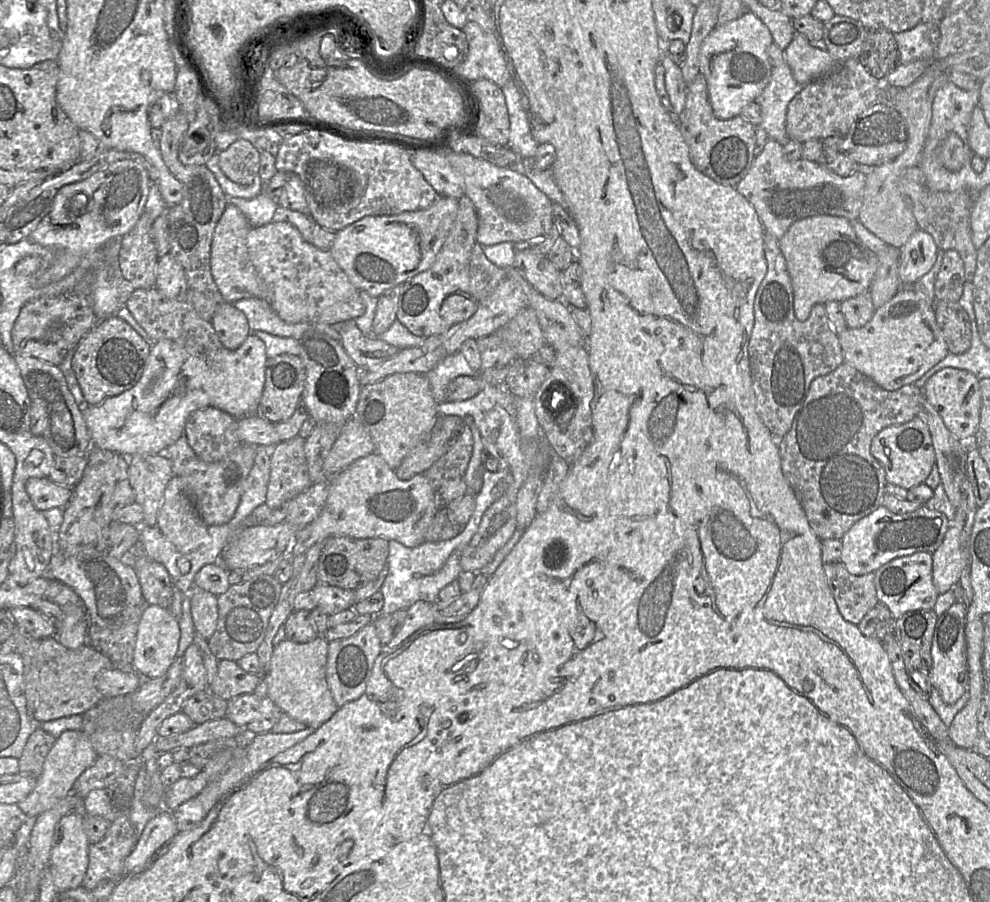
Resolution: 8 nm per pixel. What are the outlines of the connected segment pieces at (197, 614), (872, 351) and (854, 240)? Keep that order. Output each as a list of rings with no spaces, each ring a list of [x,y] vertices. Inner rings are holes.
[[[193,586],[190,611],[195,631],[205,640],[213,635],[218,620],[218,596]]]
[[[900,288],[888,302],[875,310],[863,327],[847,327],[837,336],[844,362],[888,391],[914,384],[949,353],[936,321],[934,307],[913,289]]]
[[[818,215],[794,222],[779,239],[791,279],[795,317],[807,320],[815,304],[842,302],[869,290],[878,268],[877,255],[856,236],[844,217]]]

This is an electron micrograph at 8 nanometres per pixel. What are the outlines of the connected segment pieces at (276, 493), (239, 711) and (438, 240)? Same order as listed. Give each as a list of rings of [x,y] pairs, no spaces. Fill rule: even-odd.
[[[297,435],[271,448],[265,501],[269,508],[275,509],[284,501],[292,500],[312,485],[304,452],[305,441]]]
[[[243,694],[228,701],[226,718],[243,729],[243,734],[270,732],[282,711],[268,697]]]
[[[439,197],[428,208],[397,215],[365,216],[336,232],[330,253],[359,290],[379,297],[386,290],[404,284],[417,274],[428,270],[435,262],[458,211],[459,200],[453,197]]]

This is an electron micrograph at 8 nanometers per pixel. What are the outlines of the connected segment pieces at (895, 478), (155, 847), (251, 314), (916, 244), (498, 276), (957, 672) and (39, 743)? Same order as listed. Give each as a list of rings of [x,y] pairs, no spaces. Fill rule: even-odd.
[[[917,416],[905,424],[882,429],[873,438],[870,452],[883,466],[887,483],[906,490],[925,483],[935,464],[935,451],[930,432]]]
[[[161,810],[145,826],[131,853],[124,861],[124,874],[143,866],[178,833],[172,812]]]
[[[243,298],[232,304],[245,314],[251,331],[264,331],[271,335],[300,340],[314,326],[309,322],[291,324],[283,321],[264,299]]]
[[[917,229],[900,248],[898,275],[903,286],[911,286],[925,275],[936,261],[939,248],[933,237]]]
[[[473,246],[470,263],[470,295],[479,303],[488,297],[506,277],[506,270],[493,264],[483,253],[482,246]]]
[[[956,601],[942,615],[938,616],[932,639],[932,668],[929,678],[946,704],[954,704],[968,689],[968,668],[966,661],[966,624],[967,604]]]
[[[37,727],[29,736],[23,752],[18,758],[19,773],[38,778],[42,772],[45,758],[55,739],[51,734]]]

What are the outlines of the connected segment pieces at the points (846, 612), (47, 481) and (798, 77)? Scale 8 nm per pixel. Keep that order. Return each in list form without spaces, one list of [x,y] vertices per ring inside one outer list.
[[[841,562],[824,563],[823,572],[837,608],[846,621],[858,625],[866,613],[877,606],[874,573],[853,575]]]
[[[49,477],[29,478],[25,487],[34,507],[40,512],[64,508],[72,497],[72,488],[61,486]]]
[[[797,32],[784,54],[793,78],[801,86],[827,75],[838,64],[826,50],[811,46],[809,40]]]

